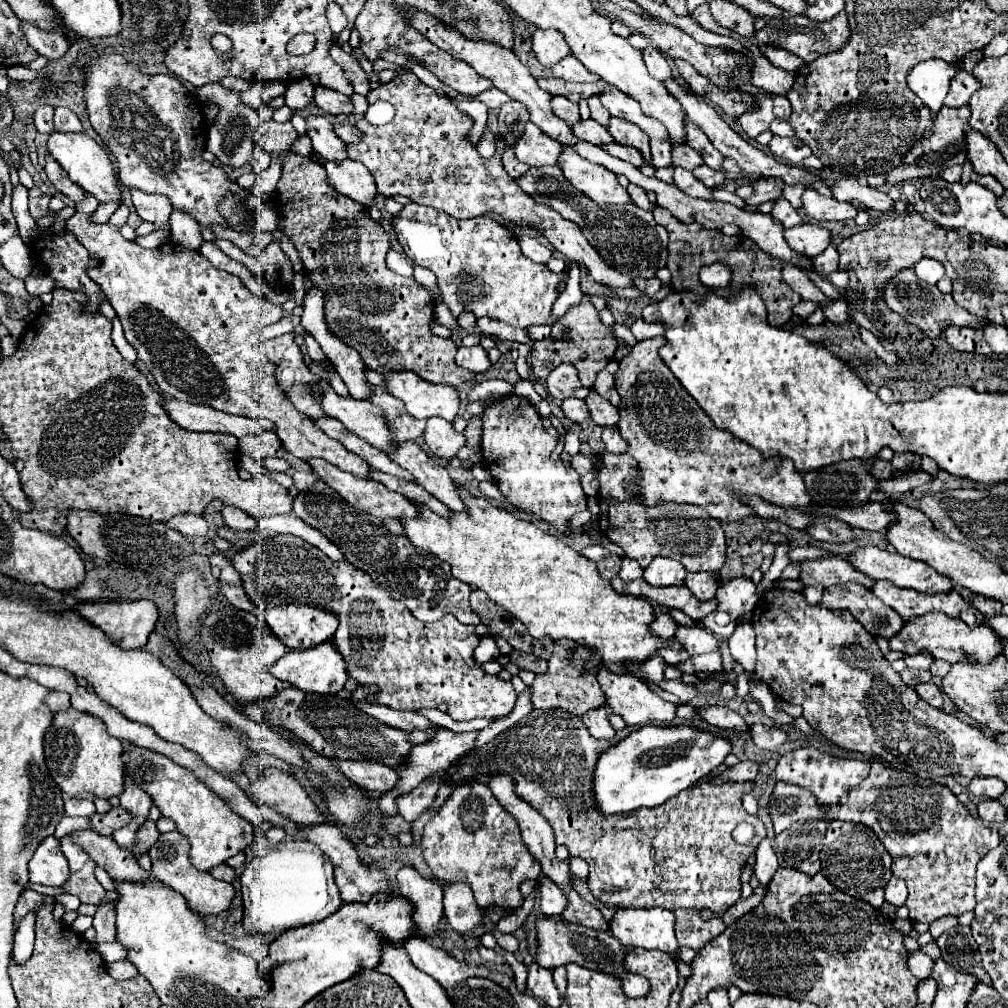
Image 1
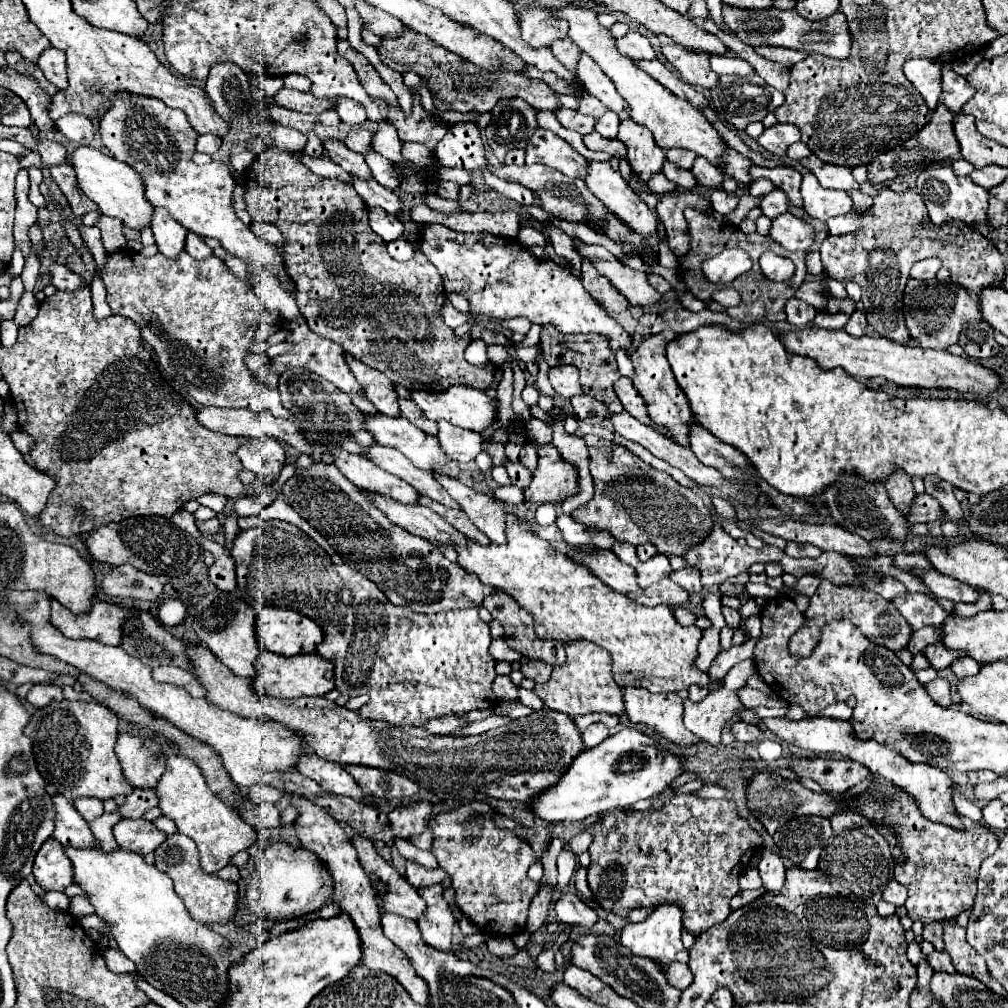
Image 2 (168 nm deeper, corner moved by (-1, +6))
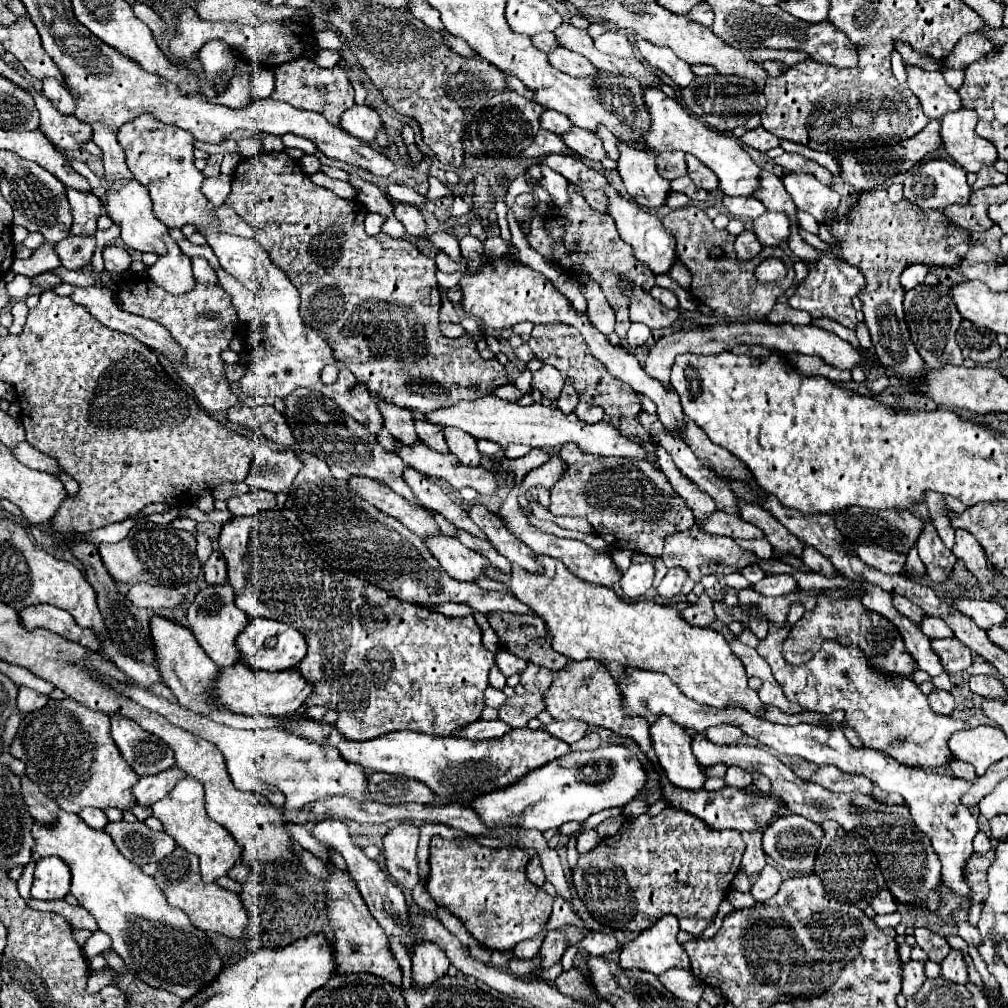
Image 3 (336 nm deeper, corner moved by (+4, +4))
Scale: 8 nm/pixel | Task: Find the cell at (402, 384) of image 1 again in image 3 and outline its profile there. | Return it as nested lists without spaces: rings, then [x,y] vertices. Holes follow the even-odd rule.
[[[487,395],[487,397],[477,399],[477,401],[461,401],[453,407],[427,413],[427,417],[433,423],[463,429],[477,439],[487,439],[487,441],[499,443],[503,449],[507,445],[517,445],[517,443],[531,445],[531,447],[541,447],[541,449],[553,449],[553,447],[559,447],[559,445],[565,445],[565,443],[575,443],[583,453],[601,455],[601,457],[643,459],[643,461],[649,461],[655,469],[659,469],[657,457],[647,453],[639,443],[621,435],[619,429],[611,425],[611,421],[603,419],[601,423],[589,425],[589,423],[577,419],[573,413],[563,415],[557,407],[535,405],[535,403],[529,405],[529,407],[521,407],[519,403],[511,403],[511,401]]]

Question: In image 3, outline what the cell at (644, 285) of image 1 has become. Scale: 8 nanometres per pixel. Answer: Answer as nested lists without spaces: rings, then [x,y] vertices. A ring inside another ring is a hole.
[[[653,287],[651,289],[651,297],[655,297],[661,305],[665,305],[665,307],[679,307],[677,305],[677,297],[671,293],[671,291],[667,291],[667,289],[661,289],[661,287]]]

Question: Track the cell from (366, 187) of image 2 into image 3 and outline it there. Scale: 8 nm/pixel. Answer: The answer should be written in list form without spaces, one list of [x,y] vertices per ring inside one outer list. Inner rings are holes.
[[[395,203],[395,215],[405,225],[409,235],[413,235],[415,239],[425,239],[425,219],[419,209],[415,209],[413,205]]]

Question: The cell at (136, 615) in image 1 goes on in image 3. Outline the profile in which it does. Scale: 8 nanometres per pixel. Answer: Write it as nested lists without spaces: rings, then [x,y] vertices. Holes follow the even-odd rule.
[[[35,605],[35,607],[27,607],[23,611],[17,613],[21,625],[27,631],[33,631],[37,627],[43,627],[47,631],[53,631],[69,641],[75,641],[91,651],[99,651],[101,643],[97,639],[97,635],[91,629],[83,629],[75,623],[75,619],[67,613],[61,611],[53,605]]]

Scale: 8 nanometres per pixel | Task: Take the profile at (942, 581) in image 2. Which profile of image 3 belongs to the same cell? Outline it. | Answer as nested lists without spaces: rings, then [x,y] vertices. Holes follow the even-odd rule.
[[[965,597],[965,599],[957,599],[953,607],[961,609],[981,629],[991,629],[993,625],[1001,625],[1007,619],[1005,609],[995,601],[977,601],[977,599]]]

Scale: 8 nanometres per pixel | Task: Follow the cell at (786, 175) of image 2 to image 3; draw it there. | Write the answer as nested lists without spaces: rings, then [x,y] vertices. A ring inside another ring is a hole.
[[[799,211],[799,225],[801,225],[805,231],[813,233],[813,235],[817,235],[817,231],[819,231],[817,221],[815,221],[809,213],[801,213],[801,211]]]

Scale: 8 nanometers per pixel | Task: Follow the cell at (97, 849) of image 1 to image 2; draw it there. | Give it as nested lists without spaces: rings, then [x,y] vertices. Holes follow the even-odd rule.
[[[62,795],[54,797],[54,807],[56,807],[56,829],[54,829],[54,837],[66,847],[74,847],[74,849],[92,849],[98,847],[100,841],[94,837],[94,833],[90,831],[88,823],[82,819],[82,815],[74,809],[72,801],[68,801]]]

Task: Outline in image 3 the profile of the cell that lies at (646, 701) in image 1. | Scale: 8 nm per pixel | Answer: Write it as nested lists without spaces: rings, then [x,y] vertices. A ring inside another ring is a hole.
[[[659,719],[651,729],[653,749],[667,779],[681,789],[699,791],[705,785],[705,773],[691,753],[691,737],[671,719]]]

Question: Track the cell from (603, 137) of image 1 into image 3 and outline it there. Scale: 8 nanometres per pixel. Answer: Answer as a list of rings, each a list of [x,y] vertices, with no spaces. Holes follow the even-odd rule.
[[[545,109],[545,111],[541,113],[541,127],[547,129],[547,131],[551,131],[551,133],[561,135],[563,131],[567,131],[567,129],[571,127],[571,123],[569,123],[561,113],[551,111],[551,109]]]

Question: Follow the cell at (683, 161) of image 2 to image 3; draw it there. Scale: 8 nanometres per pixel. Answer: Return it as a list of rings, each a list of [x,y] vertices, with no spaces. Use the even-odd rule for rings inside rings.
[[[669,151],[669,153],[659,153],[657,159],[657,171],[663,179],[673,181],[679,177],[687,175],[687,167],[685,167],[685,153],[683,151]]]

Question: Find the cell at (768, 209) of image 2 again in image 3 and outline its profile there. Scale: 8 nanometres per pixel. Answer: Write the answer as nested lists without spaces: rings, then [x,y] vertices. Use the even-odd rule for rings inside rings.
[[[723,197],[723,207],[733,215],[741,219],[755,219],[757,215],[765,213],[765,205],[759,199],[741,199],[741,197]]]

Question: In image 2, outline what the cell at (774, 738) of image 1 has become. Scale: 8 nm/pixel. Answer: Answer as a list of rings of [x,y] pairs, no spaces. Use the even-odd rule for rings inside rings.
[[[746,721],[736,723],[732,727],[732,733],[738,741],[744,741],[744,743],[754,743],[754,741],[760,741],[764,737],[764,731],[758,725],[752,725],[752,723],[746,723]]]

